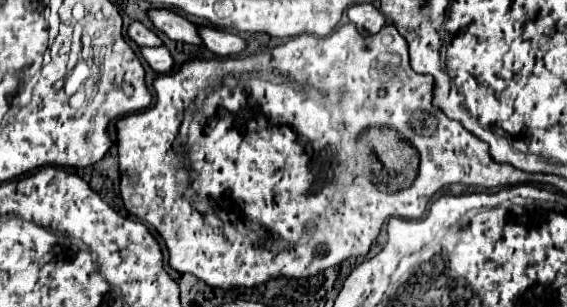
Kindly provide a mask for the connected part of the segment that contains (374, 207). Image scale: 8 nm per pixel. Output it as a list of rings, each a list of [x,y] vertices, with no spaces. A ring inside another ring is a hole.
[[[349,22],[349,24],[345,24],[345,26],[341,26],[339,30],[335,30],[333,34],[329,34],[329,36],[325,36],[325,38],[315,38],[315,36],[311,36],[311,40],[309,40],[309,36],[306,38],[302,38],[299,36],[290,39],[283,45],[277,46],[275,48],[266,47],[264,51],[258,49],[257,52],[251,54],[251,56],[247,56],[247,58],[227,58],[227,60],[187,60],[187,62],[183,62],[181,64],[181,68],[177,70],[177,72],[173,72],[173,74],[165,74],[165,76],[159,76],[155,82],[153,82],[153,88],[155,88],[155,94],[157,94],[157,100],[155,100],[155,104],[153,106],[149,106],[149,110],[141,110],[141,112],[135,112],[135,114],[129,114],[129,116],[123,116],[123,118],[119,118],[117,120],[117,148],[119,148],[119,170],[121,170],[121,186],[119,186],[119,190],[121,190],[121,200],[125,202],[125,208],[127,208],[127,212],[129,214],[133,214],[133,216],[137,216],[139,220],[143,220],[143,222],[149,222],[151,226],[155,226],[157,228],[157,232],[163,236],[163,240],[165,240],[165,244],[167,244],[167,248],[169,248],[169,266],[175,270],[175,272],[179,272],[179,274],[193,274],[193,276],[197,276],[199,280],[203,280],[205,284],[209,284],[209,286],[213,286],[213,288],[221,288],[221,290],[233,290],[233,288],[253,288],[253,286],[259,286],[259,284],[265,284],[269,278],[279,278],[279,276],[285,276],[285,278],[309,278],[309,276],[315,276],[315,274],[319,274],[319,272],[323,272],[323,270],[327,270],[327,268],[331,268],[331,266],[337,266],[337,264],[341,264],[343,260],[347,260],[347,258],[353,258],[353,256],[367,256],[367,252],[369,252],[369,248],[371,248],[371,244],[373,244],[373,240],[377,240],[377,236],[379,236],[379,228],[383,226],[383,222],[387,220],[387,218],[381,218],[381,198],[385,198],[385,194],[397,194],[397,192],[405,192],[405,190],[409,190],[411,192],[411,188],[415,188],[411,194],[415,196],[419,196],[419,198],[431,198],[439,188],[443,188],[443,186],[449,186],[449,184],[453,184],[453,182],[461,182],[461,184],[469,184],[469,186],[483,186],[483,188],[495,188],[495,186],[515,186],[515,184],[521,184],[521,182],[527,182],[527,180],[523,180],[523,174],[519,172],[519,170],[515,170],[515,166],[509,166],[509,164],[499,164],[499,162],[493,162],[493,158],[491,158],[491,154],[489,154],[489,148],[485,146],[485,142],[481,142],[479,138],[473,138],[471,134],[469,134],[469,130],[465,130],[459,122],[455,122],[455,120],[451,120],[451,118],[445,118],[445,112],[439,108],[439,106],[433,106],[433,80],[429,78],[429,74],[417,74],[417,72],[413,72],[413,68],[411,68],[411,64],[409,64],[409,50],[407,50],[407,42],[405,42],[405,38],[399,34],[399,30],[393,26],[393,22],[387,22],[383,28],[381,28],[381,32],[379,34],[373,34],[373,36],[361,36],[359,32],[357,32],[357,28]],[[240,75],[238,80],[238,86],[229,86],[225,80],[227,78],[237,78]],[[209,88],[213,88],[211,92],[207,92],[207,96],[205,96],[205,100],[203,100],[203,110],[199,112],[199,114],[195,114],[193,116],[193,120],[191,120],[191,126],[189,126],[189,134],[187,134],[187,142],[183,144],[183,154],[187,156],[187,160],[189,160],[189,172],[191,172],[191,178],[189,178],[189,172],[183,168],[183,162],[185,162],[185,158],[181,156],[181,154],[175,154],[175,152],[171,152],[171,144],[173,144],[173,140],[177,138],[177,130],[179,130],[179,124],[181,124],[181,118],[183,118],[183,112],[187,110],[187,108],[191,108],[191,104],[193,104],[193,100],[195,100],[195,96],[201,92],[201,90],[209,90]],[[369,126],[387,126],[387,128],[395,128],[405,140],[409,140],[415,148],[417,148],[417,152],[419,152],[419,172],[417,172],[417,178],[413,180],[413,186],[405,186],[405,190],[389,190],[389,188],[385,188],[385,186],[389,186],[387,184],[387,180],[383,182],[383,188],[381,186],[375,186],[373,184],[373,173],[372,173],[372,149],[366,149],[367,145],[364,145],[360,142],[360,137],[364,130],[367,130]],[[189,182],[191,182],[191,190],[195,190],[197,192],[197,196],[205,202],[205,204],[209,204],[209,208],[213,208],[215,212],[219,212],[219,218],[223,220],[223,222],[227,222],[229,224],[229,218],[227,218],[227,214],[225,212],[221,212],[219,208],[237,208],[239,212],[241,212],[241,222],[237,222],[237,232],[241,234],[241,238],[239,236],[235,236],[235,240],[233,242],[229,242],[229,240],[225,240],[225,236],[223,234],[215,234],[217,230],[213,230],[213,228],[209,228],[209,226],[205,226],[205,222],[203,222],[203,218],[201,218],[201,214],[199,212],[195,212],[191,206],[189,206],[189,202],[185,202],[183,200],[183,192],[185,192],[185,188],[189,186]],[[307,230],[311,230],[313,232],[313,240],[309,240],[309,244],[299,244],[301,242],[301,238],[305,236],[305,232]],[[277,248],[287,248],[285,252],[275,252]]]

